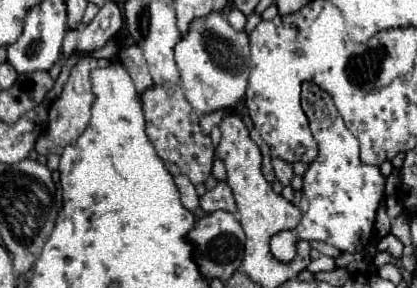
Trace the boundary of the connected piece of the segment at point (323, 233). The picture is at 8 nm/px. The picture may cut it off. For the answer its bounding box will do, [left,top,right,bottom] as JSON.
[270,81,384,263]

